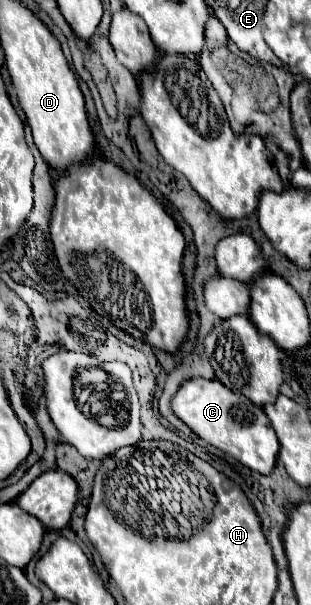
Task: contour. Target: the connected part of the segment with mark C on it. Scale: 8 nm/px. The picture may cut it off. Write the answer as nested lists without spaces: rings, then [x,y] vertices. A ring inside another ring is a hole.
[[[197,377],[197,379],[189,379],[187,383],[183,383],[183,387],[179,387],[179,391],[171,401],[171,407],[175,415],[187,427],[191,427],[203,441],[231,455],[241,465],[263,475],[269,475],[273,471],[277,463],[277,451],[279,451],[277,435],[273,427],[269,427],[271,423],[263,413],[263,409],[251,403],[247,397],[229,391],[217,379]]]

